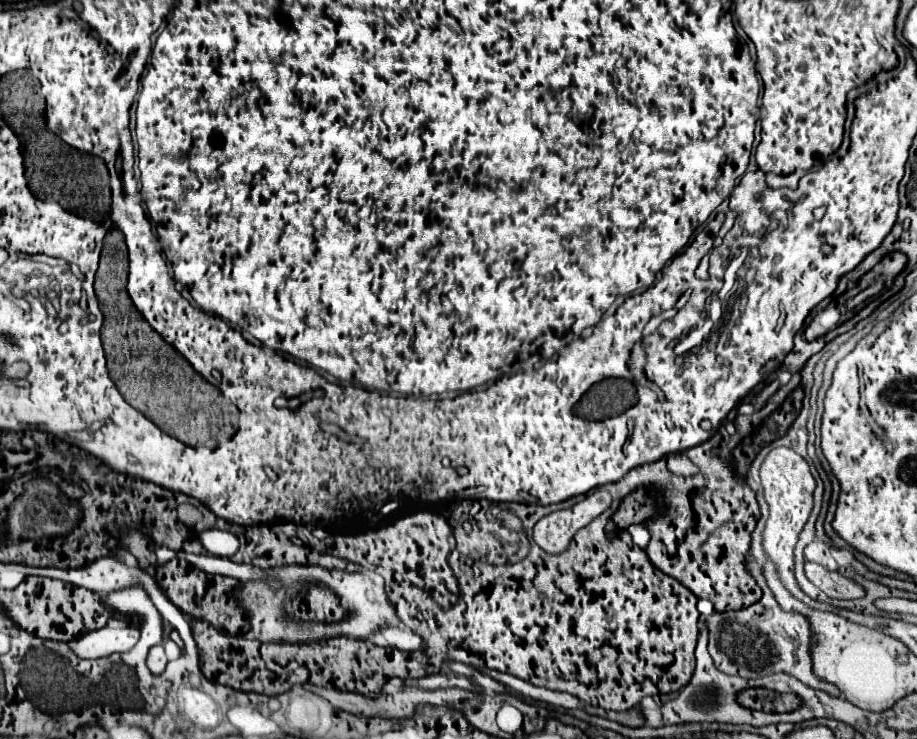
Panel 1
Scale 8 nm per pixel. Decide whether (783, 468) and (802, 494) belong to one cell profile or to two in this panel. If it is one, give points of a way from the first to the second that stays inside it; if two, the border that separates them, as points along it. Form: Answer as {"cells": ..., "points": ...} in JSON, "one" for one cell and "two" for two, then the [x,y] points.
{"cells":"one","points":[[792,483]]}

